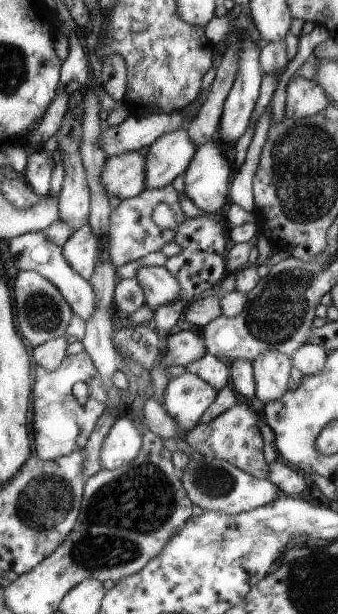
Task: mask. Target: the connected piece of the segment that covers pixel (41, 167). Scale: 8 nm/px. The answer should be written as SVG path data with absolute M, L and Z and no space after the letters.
M37 148L28 156L23 178L33 189L33 192L36 192L40 197L45 197L50 193L49 181L51 180L51 171L55 165L52 155L44 148Z

